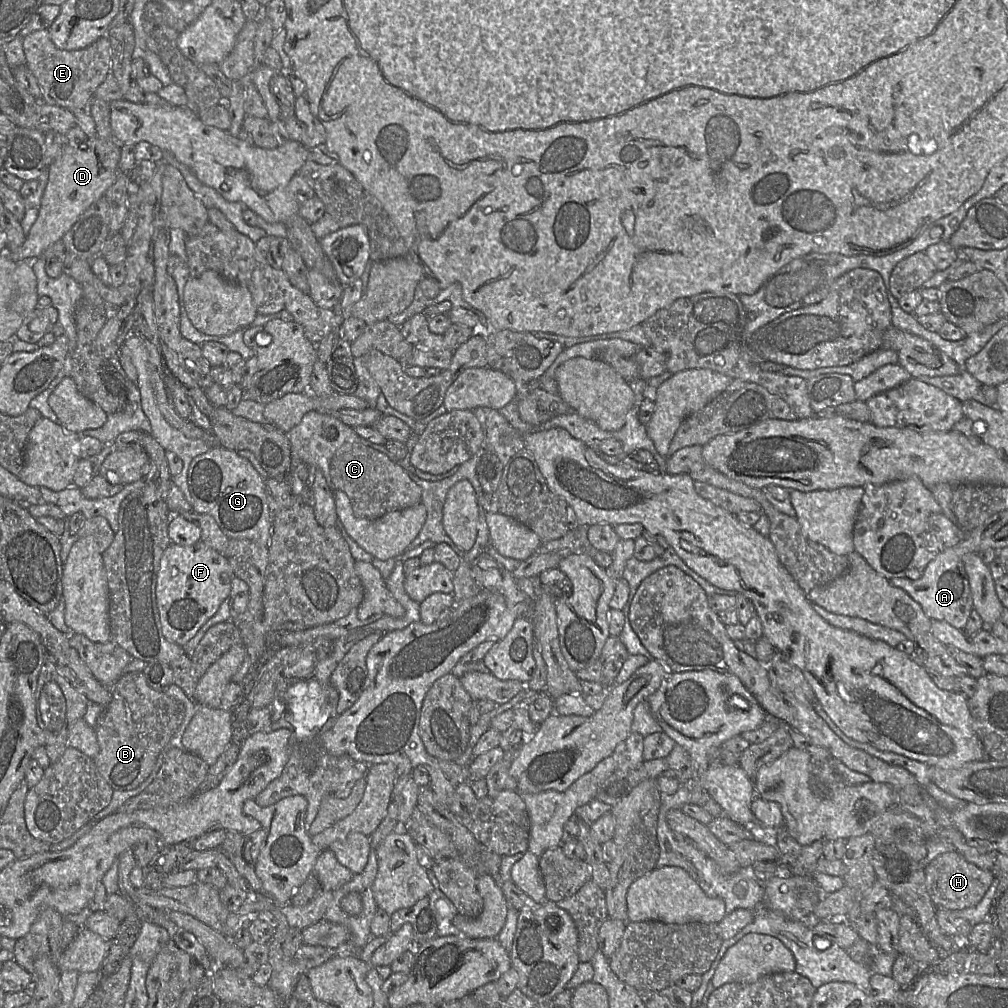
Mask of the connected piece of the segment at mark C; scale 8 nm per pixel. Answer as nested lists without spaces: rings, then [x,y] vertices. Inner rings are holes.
[[[345,443],[337,449],[330,462],[330,476],[335,489],[348,495],[354,515],[359,518],[378,519],[422,501],[422,488],[399,463],[360,443]]]

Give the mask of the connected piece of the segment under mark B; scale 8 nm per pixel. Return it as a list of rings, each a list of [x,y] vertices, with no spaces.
[[[129,672],[111,689],[112,700],[95,727],[99,752],[94,764],[113,790],[135,789],[151,773],[160,752],[181,725],[184,705],[165,692],[152,689],[142,672]]]

